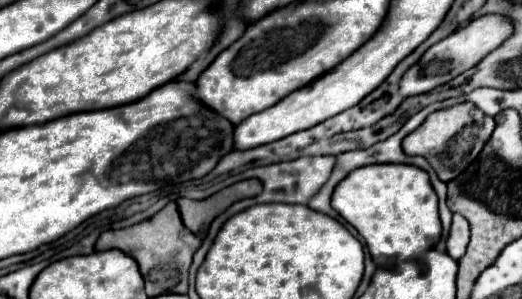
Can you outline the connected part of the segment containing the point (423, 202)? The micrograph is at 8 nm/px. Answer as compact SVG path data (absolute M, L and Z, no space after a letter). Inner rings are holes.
M360 166L338 184L332 194L332 208L368 242L366 246L378 266L390 267L420 258L440 240L438 196L430 186L428 174L418 166Z

